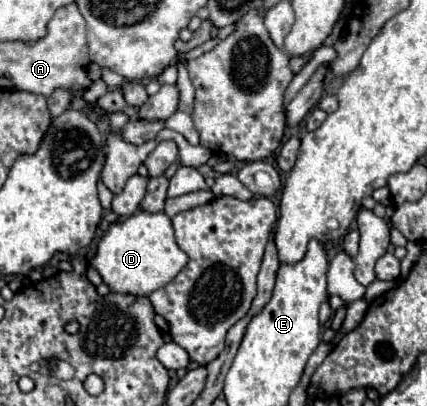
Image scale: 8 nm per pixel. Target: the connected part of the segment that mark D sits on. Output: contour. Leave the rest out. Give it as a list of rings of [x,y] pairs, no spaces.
[[[137,210],[133,216],[111,224],[97,246],[97,256],[91,264],[99,270],[103,282],[119,294],[149,296],[169,284],[189,262],[187,254],[177,246],[171,218],[165,212]]]

